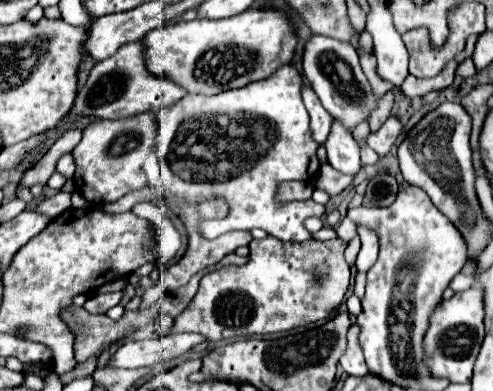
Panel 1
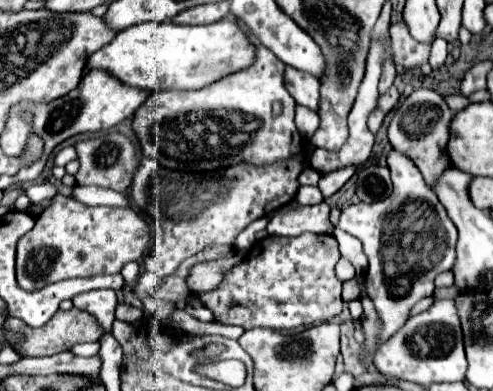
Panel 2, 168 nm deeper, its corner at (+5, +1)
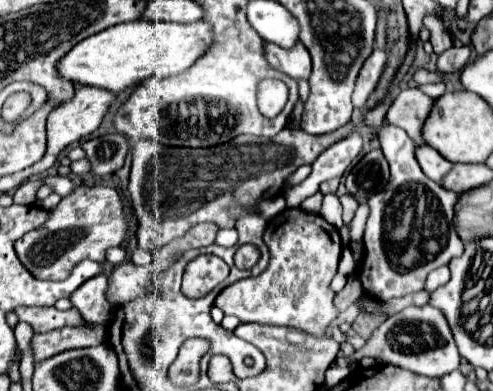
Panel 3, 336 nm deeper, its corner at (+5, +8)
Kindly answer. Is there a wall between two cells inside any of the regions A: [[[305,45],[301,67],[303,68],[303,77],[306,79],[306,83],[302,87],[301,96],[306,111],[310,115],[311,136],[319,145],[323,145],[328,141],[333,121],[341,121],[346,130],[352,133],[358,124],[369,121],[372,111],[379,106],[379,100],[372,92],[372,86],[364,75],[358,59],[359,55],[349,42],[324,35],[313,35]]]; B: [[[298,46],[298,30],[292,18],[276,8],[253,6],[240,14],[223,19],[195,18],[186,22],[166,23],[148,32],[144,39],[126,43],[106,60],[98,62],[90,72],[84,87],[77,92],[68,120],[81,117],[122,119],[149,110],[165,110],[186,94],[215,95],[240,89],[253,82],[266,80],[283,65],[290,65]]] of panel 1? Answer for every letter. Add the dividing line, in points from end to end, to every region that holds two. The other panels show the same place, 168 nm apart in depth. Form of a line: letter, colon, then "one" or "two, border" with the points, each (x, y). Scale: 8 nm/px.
A: two, border (306, 81), (319, 101), (333, 120)
B: two, border (143, 39), (143, 57), (146, 67), (156, 75), (164, 75), (173, 79), (189, 92)

